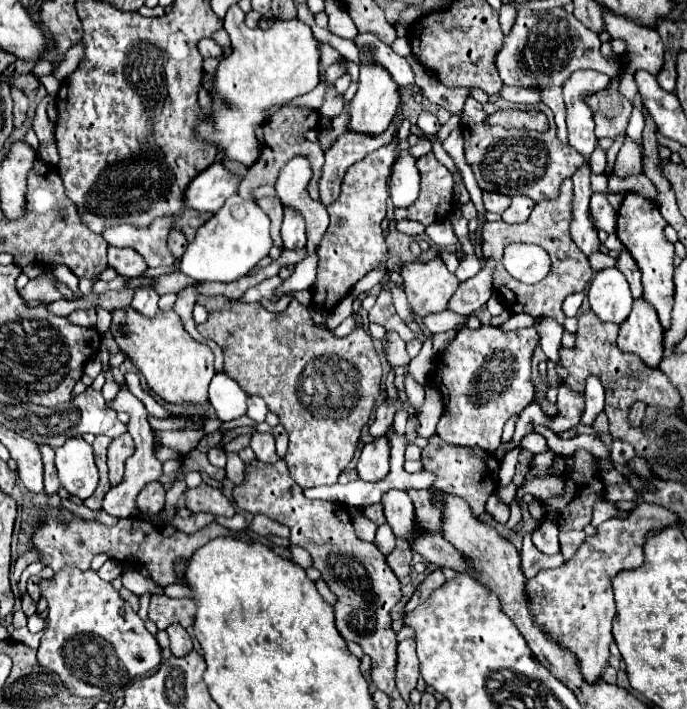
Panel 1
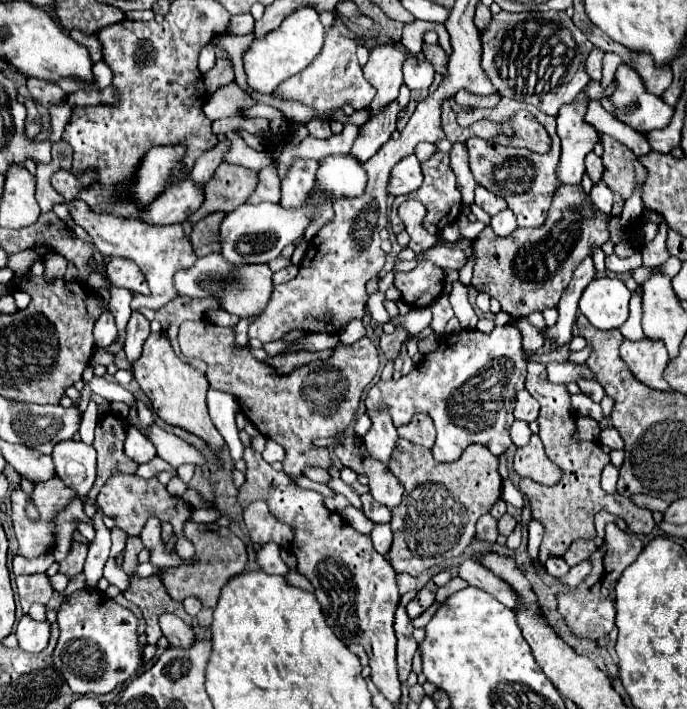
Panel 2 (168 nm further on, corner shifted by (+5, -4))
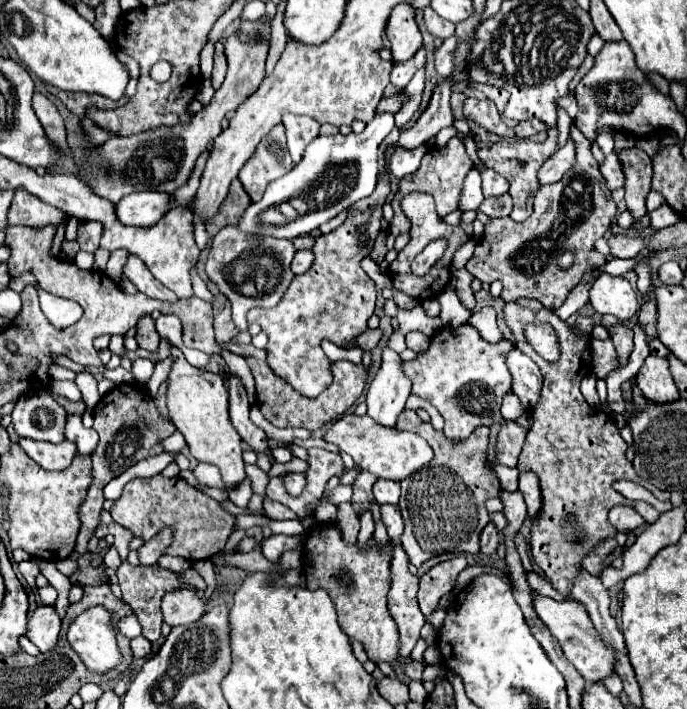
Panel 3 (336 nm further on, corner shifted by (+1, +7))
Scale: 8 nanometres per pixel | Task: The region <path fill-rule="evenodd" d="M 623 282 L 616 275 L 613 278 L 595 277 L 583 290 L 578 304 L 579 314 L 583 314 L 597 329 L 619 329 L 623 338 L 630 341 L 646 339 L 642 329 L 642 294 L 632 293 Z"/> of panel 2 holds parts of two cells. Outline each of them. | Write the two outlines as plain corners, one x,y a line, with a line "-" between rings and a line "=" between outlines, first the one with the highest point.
616,275
613,278
595,277
587,285
587,288
583,290
578,304
579,314
583,314
589,323
597,327
597,329
619,329
629,318
630,300
632,296
632,292
629,291
623,282
=
640,292
632,293
629,318
619,327
619,331
624,339
629,338
630,341
646,339
642,329
642,294

